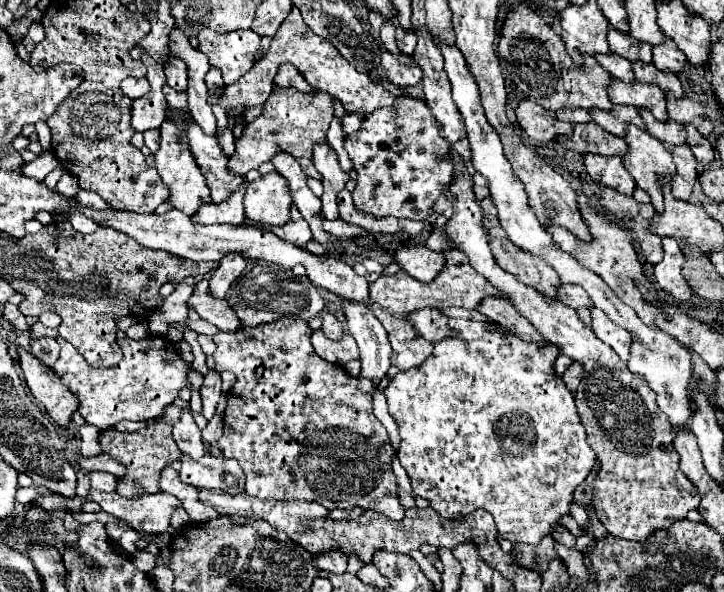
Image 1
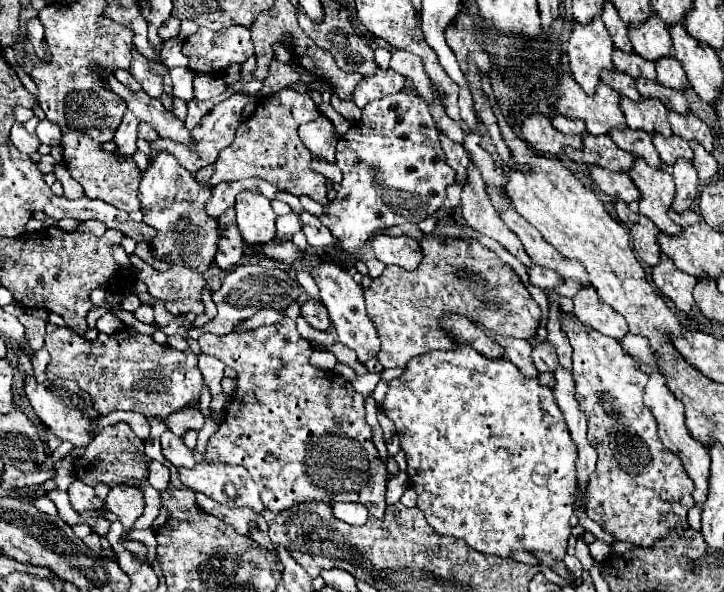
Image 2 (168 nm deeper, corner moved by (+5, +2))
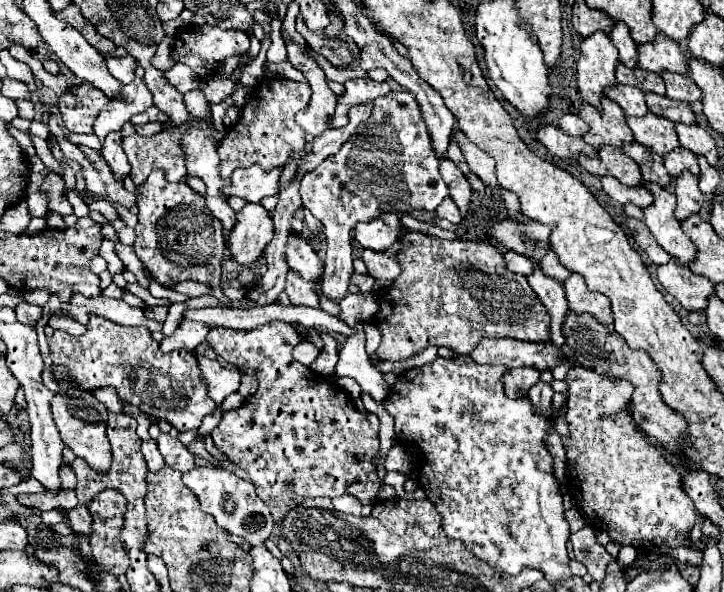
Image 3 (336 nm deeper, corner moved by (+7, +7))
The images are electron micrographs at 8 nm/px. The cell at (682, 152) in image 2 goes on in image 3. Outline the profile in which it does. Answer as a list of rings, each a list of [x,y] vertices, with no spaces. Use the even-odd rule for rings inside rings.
[[[676,147],[676,151],[668,153],[668,157],[664,157],[664,165],[668,169],[668,173],[672,177],[678,177],[682,171],[690,171],[698,177],[700,173],[700,167],[698,167],[698,159],[696,155],[690,151],[690,149],[684,149],[684,147]]]

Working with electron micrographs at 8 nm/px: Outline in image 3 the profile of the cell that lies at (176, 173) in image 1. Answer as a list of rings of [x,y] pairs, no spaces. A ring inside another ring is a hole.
[[[152,171],[150,177],[136,187],[138,199],[138,225],[134,251],[144,267],[164,285],[194,279],[212,287],[210,295],[216,295],[222,305],[230,305],[230,299],[222,295],[220,287],[220,265],[224,255],[222,225],[208,213],[204,195],[196,193],[188,183],[170,183],[164,173]]]

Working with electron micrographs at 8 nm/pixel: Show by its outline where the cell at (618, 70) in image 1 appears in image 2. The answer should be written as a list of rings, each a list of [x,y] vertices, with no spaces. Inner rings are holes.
[[[602,70],[604,84],[608,84],[612,90],[616,90],[620,96],[626,96],[630,100],[640,100],[640,94],[636,90],[636,82],[628,74],[616,74],[616,70]]]

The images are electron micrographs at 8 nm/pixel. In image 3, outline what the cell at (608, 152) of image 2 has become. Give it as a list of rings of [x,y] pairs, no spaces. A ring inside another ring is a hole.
[[[602,145],[598,149],[598,157],[594,157],[594,159],[580,155],[578,163],[592,175],[598,175],[598,177],[612,175],[624,185],[638,185],[642,181],[636,161],[632,161],[628,155],[624,155],[622,149],[616,149],[610,145]]]

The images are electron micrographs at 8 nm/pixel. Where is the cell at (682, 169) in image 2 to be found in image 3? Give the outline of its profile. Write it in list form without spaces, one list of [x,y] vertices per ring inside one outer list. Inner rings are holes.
[[[680,173],[680,177],[676,177],[674,193],[676,193],[676,197],[678,197],[676,211],[674,211],[676,219],[682,221],[682,219],[686,219],[688,215],[700,211],[702,201],[704,201],[704,195],[700,193],[698,179],[692,177],[692,173]]]

